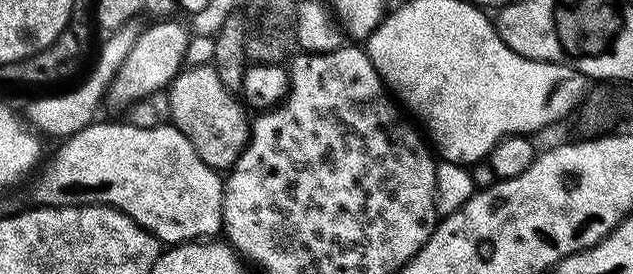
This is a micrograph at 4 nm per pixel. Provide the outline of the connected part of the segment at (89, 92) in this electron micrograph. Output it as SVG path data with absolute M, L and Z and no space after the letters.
M123 27L107 36L110 38L103 43L94 70L83 79L79 89L70 89L67 93L56 94L55 97L38 97L31 103L28 121L39 134L45 135L47 138L50 136L65 139L76 131L85 129L99 116L98 104L104 101L110 84L114 81L114 76L120 71L124 59L128 59L128 53L132 51L132 47L138 39L139 30L130 28Z

